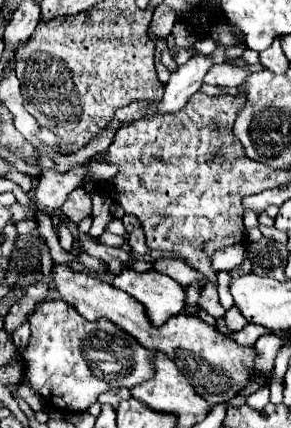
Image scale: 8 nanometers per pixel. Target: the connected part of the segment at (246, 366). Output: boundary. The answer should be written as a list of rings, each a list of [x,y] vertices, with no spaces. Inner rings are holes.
[[[54,265],[52,283],[54,283],[54,289],[60,293],[60,297],[72,307],[76,307],[76,311],[84,315],[86,319],[94,321],[100,317],[108,317],[112,323],[128,331],[132,337],[136,337],[146,349],[162,351],[168,359],[172,359],[178,365],[178,369],[196,389],[196,393],[204,397],[210,405],[228,403],[232,397],[236,397],[256,379],[256,373],[254,373],[256,349],[238,345],[230,335],[220,333],[214,325],[208,325],[196,315],[186,317],[184,313],[180,313],[168,319],[162,327],[152,327],[148,323],[142,303],[138,303],[128,293],[116,287],[110,287],[110,283],[104,283],[92,275],[76,273],[68,265]]]

